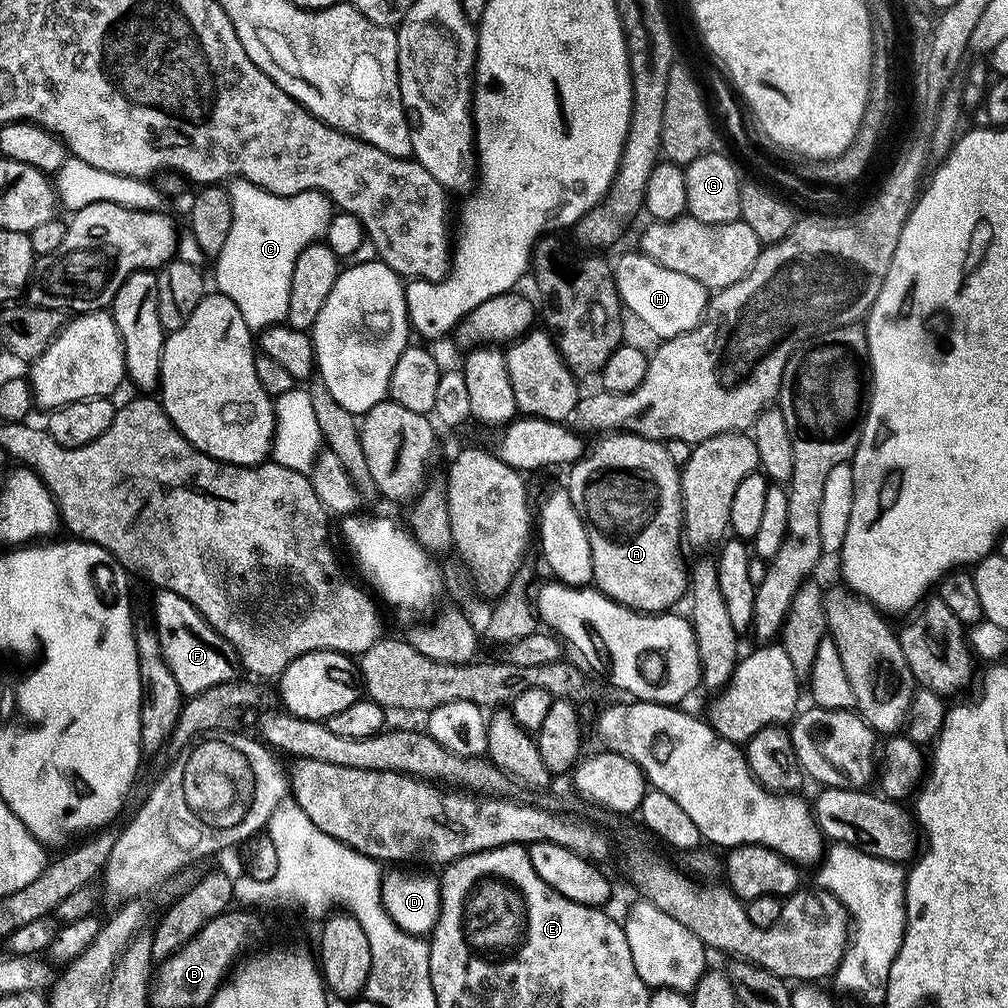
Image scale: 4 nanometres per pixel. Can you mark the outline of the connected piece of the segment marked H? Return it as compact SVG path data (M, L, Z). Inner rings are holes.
M635 254L615 261L616 288L623 307L628 308L657 336L657 341L678 340L705 323L710 312L710 290L686 274L674 274L666 266L658 266L649 256Z

